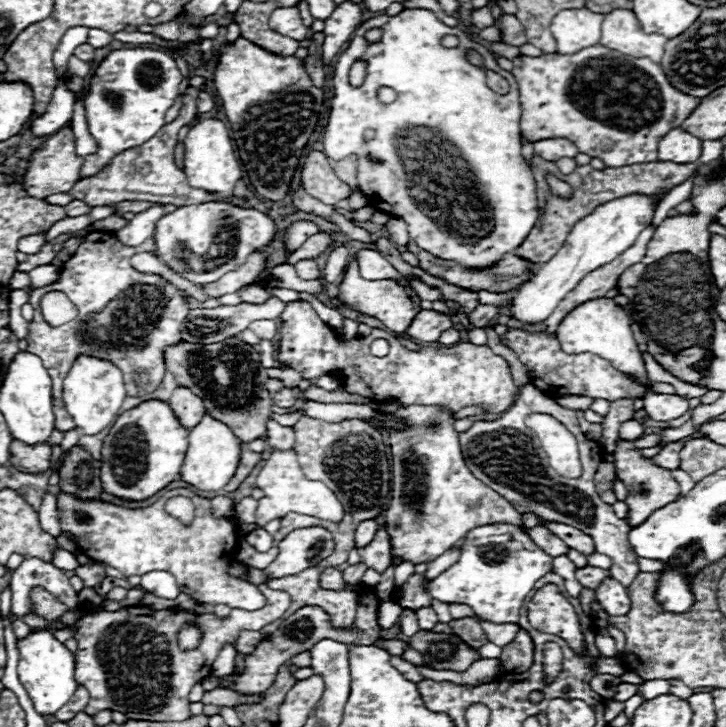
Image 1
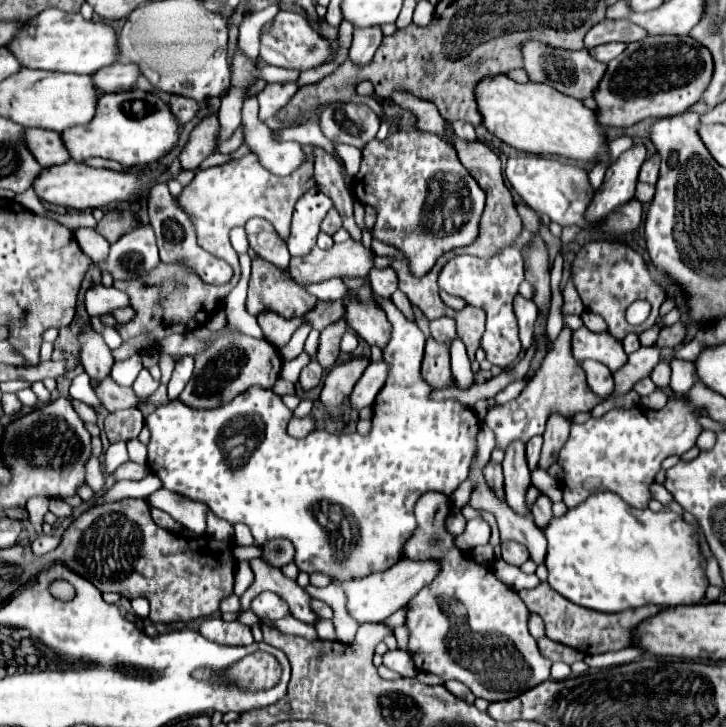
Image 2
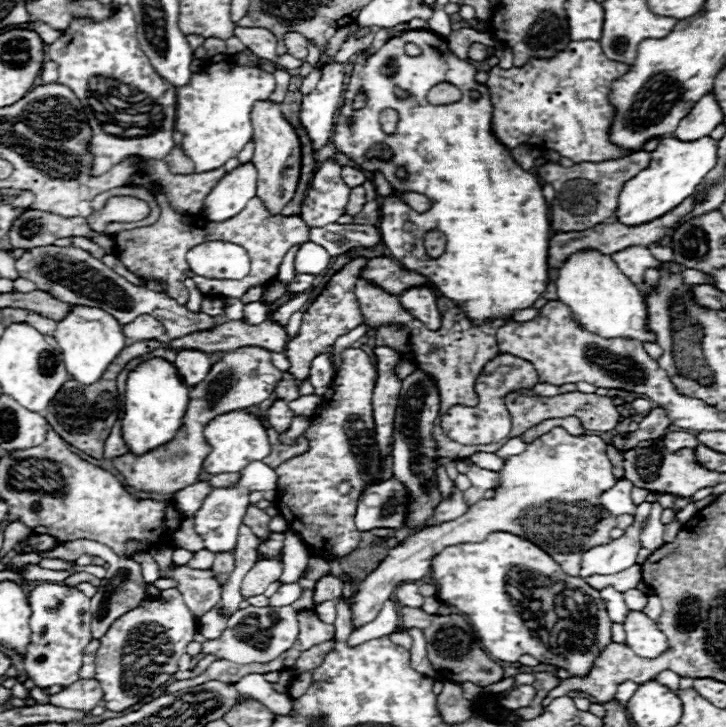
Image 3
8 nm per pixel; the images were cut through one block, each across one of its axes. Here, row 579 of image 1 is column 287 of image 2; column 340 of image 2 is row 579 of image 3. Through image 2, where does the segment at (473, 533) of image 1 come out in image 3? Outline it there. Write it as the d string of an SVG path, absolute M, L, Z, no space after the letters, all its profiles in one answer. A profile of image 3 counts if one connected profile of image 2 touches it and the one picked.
M510 532L490 534L480 544L456 544L444 548L438 558L432 560L432 578L436 580L436 586L440 586L438 596L468 616L482 648L496 660L518 662L522 654L530 654L538 662L566 668L570 676L584 676L592 670L594 660L602 650L612 642L612 620L606 614L600 592L590 588L582 578L564 574L544 550Z

